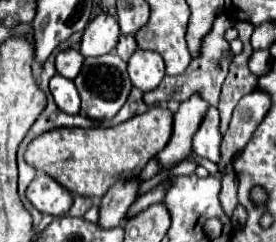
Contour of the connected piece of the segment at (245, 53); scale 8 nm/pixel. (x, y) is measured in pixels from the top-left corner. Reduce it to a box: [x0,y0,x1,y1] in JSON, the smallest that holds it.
[217,23,257,135]

